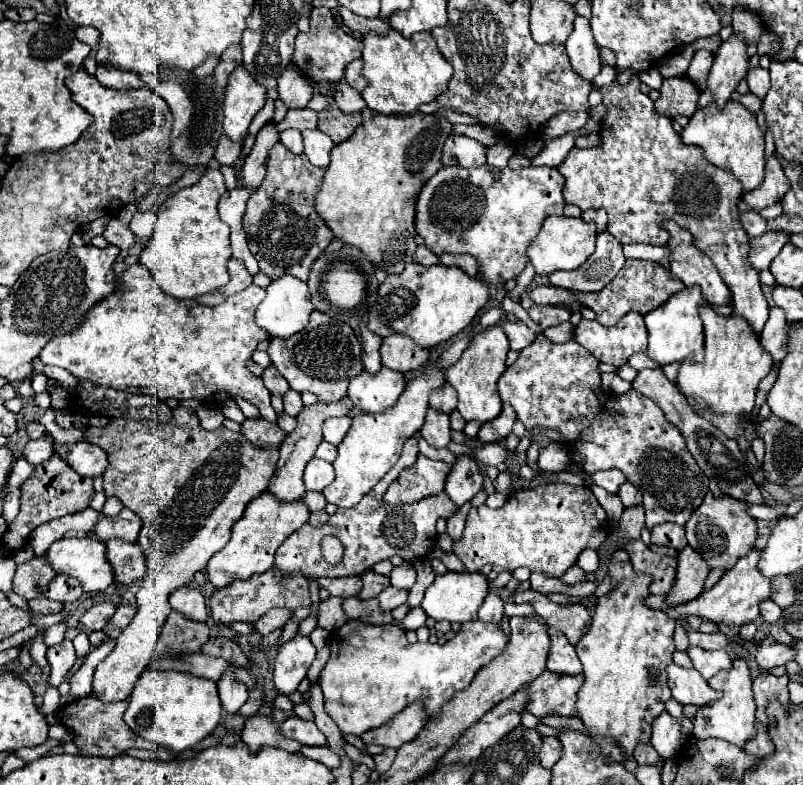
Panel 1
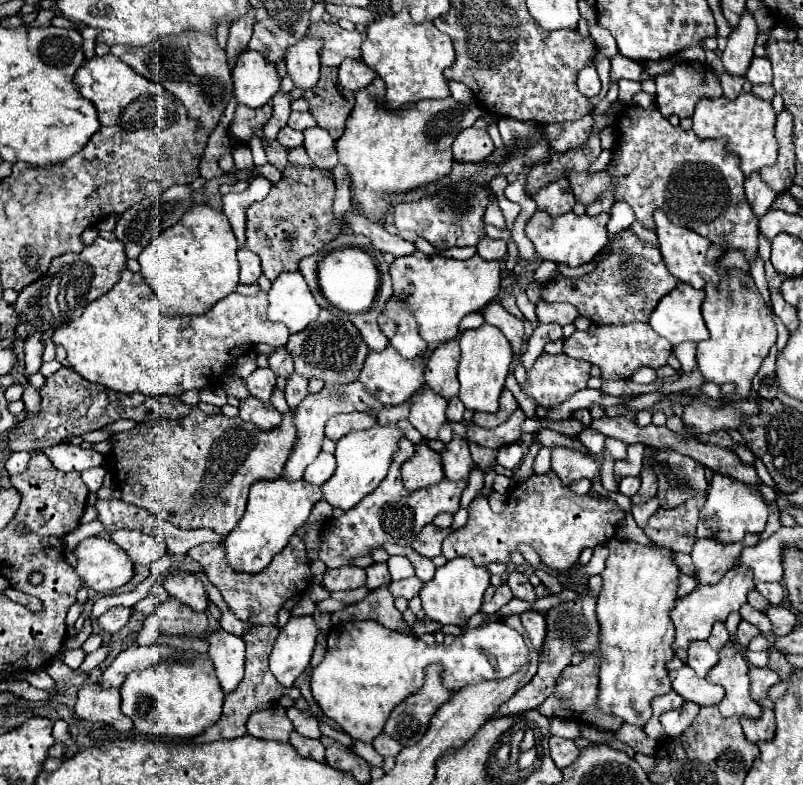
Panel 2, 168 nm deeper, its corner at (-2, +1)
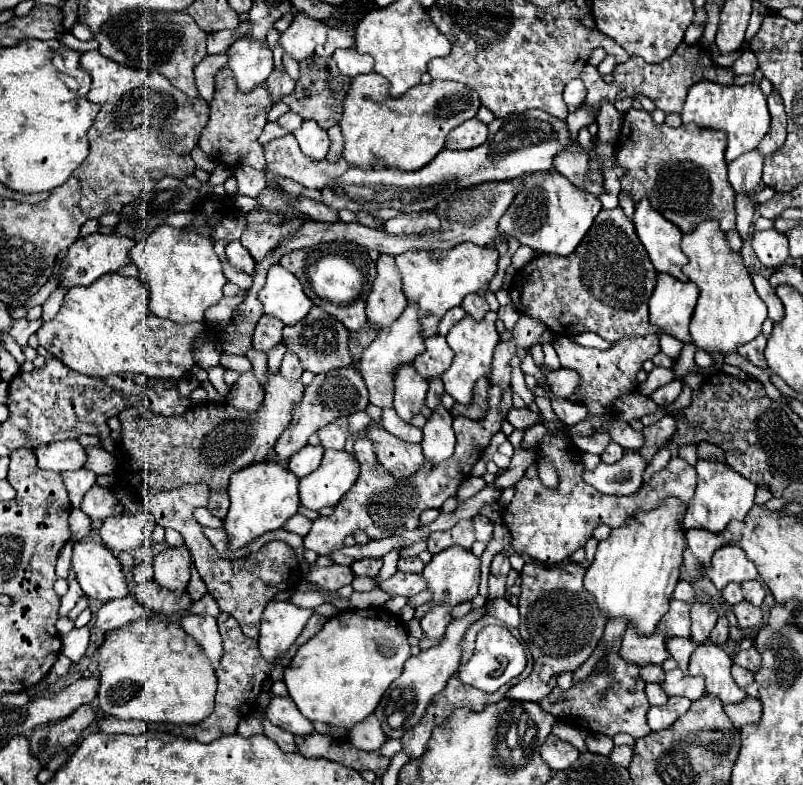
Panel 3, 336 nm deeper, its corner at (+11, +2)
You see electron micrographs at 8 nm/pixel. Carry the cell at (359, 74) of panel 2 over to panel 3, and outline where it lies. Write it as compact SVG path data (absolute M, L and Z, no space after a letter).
M337 49L333 53L333 59L337 61L341 73L347 77L355 77L355 75L373 71L371 55L361 55L355 49Z

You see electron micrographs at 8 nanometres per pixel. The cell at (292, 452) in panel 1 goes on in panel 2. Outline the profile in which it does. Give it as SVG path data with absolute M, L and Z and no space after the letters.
M350 382L350 384L336 384L336 386L324 386L318 394L308 394L300 406L294 410L294 424L296 424L296 442L292 448L292 454L286 460L284 466L284 478L288 482L296 482L304 476L306 466L320 454L320 446L324 440L324 424L330 416L340 414L340 412L354 412L354 410L368 410L368 408L376 408L380 410L382 404L374 398L368 396L368 392L364 392L364 388L360 388L360 382Z

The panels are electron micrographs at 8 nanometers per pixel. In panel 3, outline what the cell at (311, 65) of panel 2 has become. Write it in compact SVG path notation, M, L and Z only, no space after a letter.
M297 13L293 23L285 33L281 33L279 43L285 53L293 55L297 61L315 53L315 47L327 41L327 23L313 19L305 13Z

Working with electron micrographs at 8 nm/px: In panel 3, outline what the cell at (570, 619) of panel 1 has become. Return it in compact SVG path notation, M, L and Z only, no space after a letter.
M497 553L491 561L491 573L493 575L507 575L511 571L511 565L509 565L509 555L505 553Z

